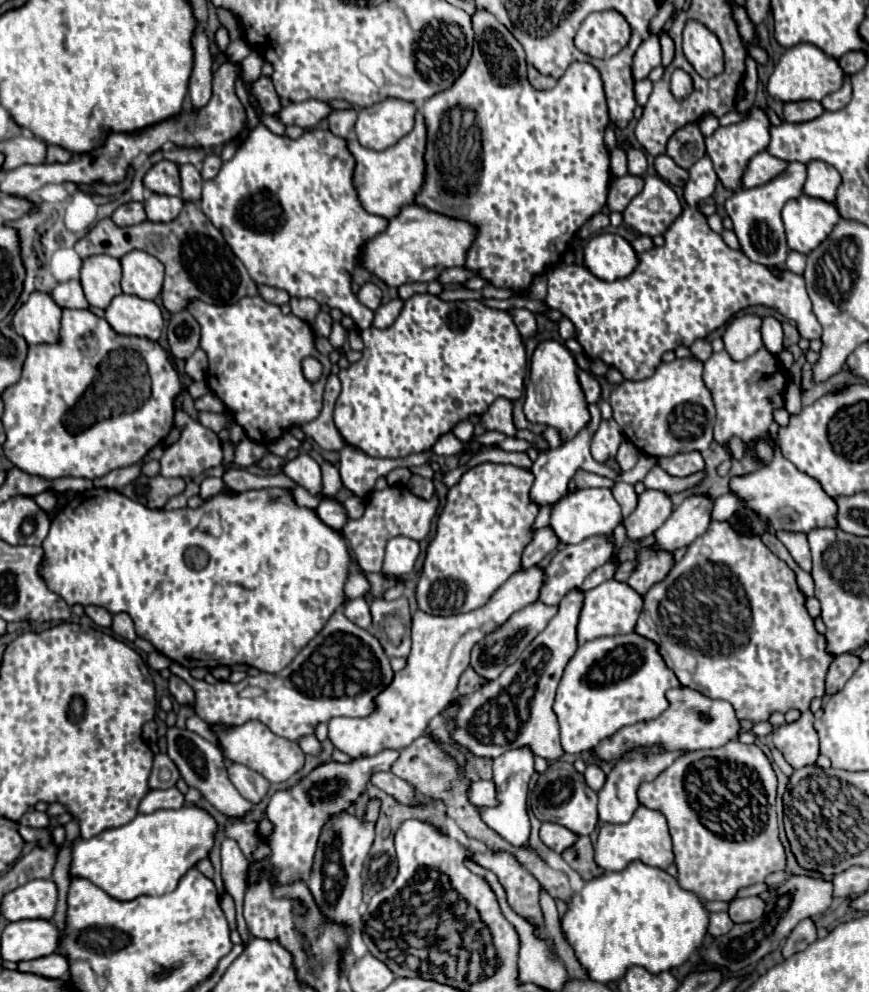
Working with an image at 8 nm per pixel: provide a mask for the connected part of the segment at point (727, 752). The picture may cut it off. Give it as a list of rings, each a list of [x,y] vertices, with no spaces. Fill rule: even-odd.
[[[730,740],[720,748],[686,752],[654,782],[642,784],[638,798],[646,808],[660,810],[666,816],[674,844],[678,882],[682,888],[696,892],[706,902],[732,902],[738,890],[764,882],[768,874],[786,868],[786,852],[778,838],[774,808],[776,776],[772,764],[756,744],[740,744],[738,740]]]

